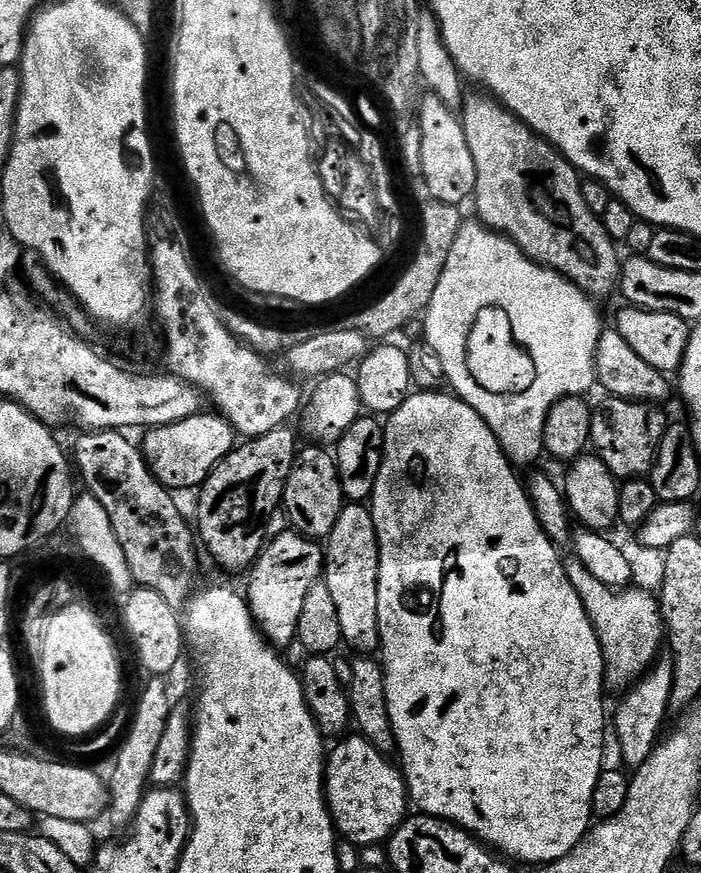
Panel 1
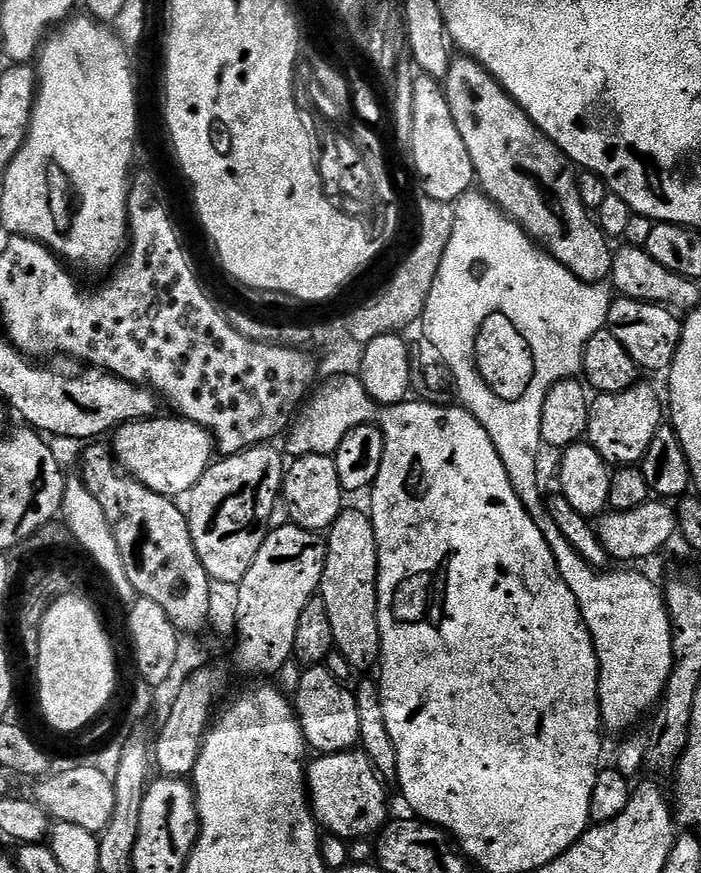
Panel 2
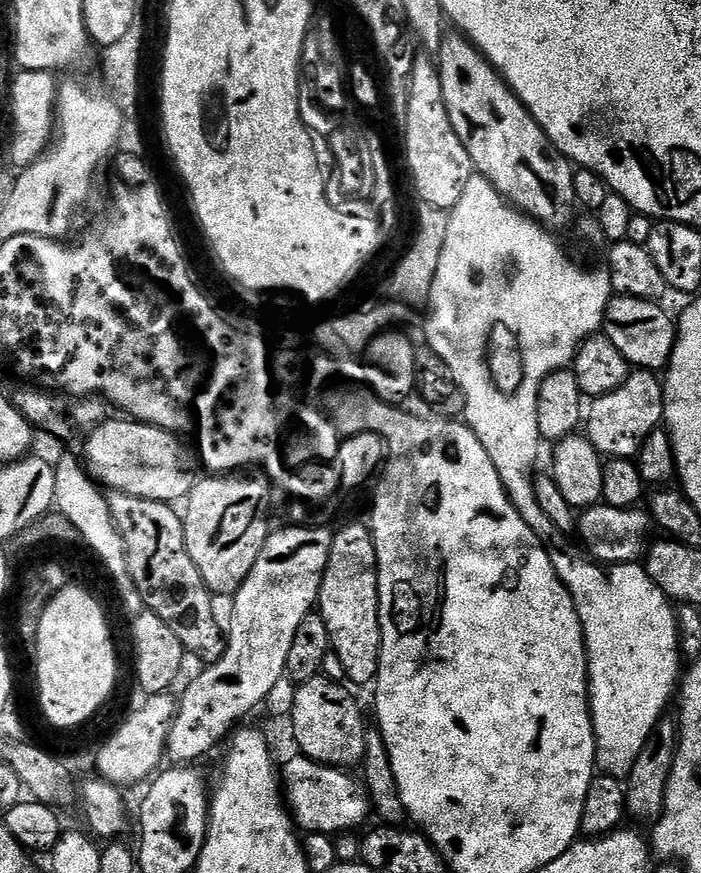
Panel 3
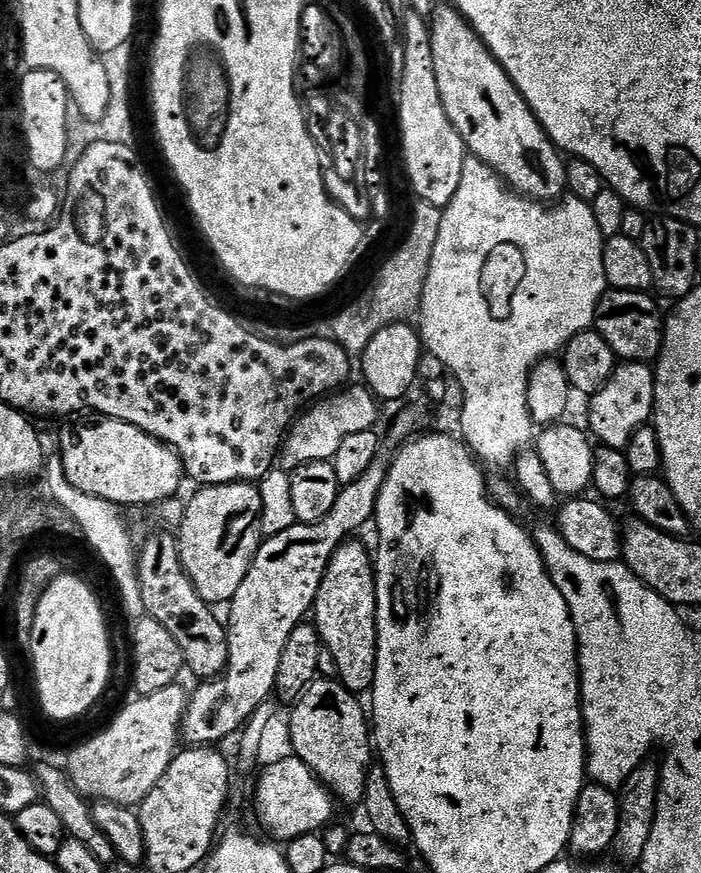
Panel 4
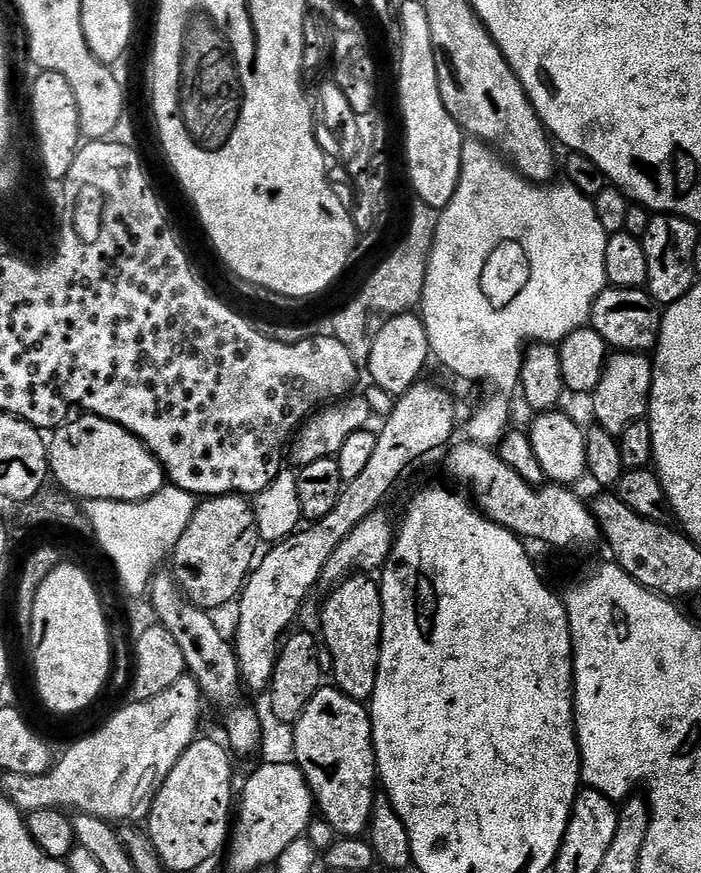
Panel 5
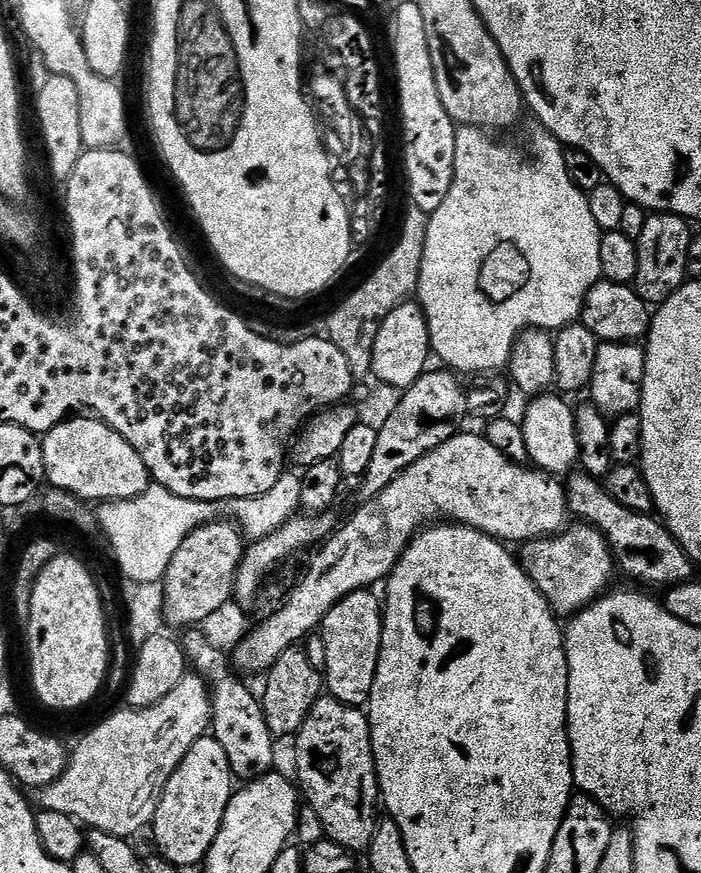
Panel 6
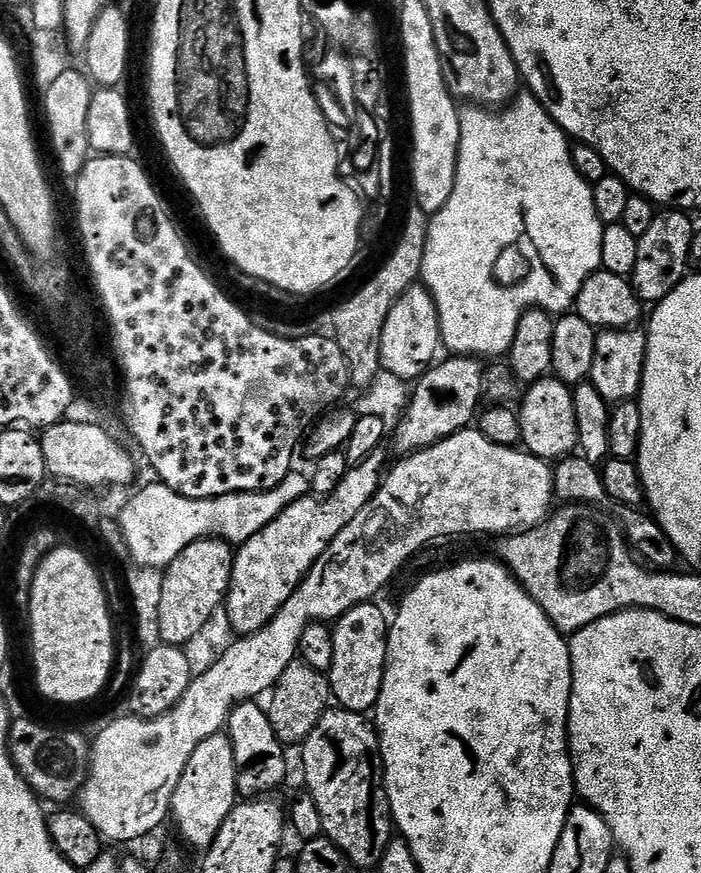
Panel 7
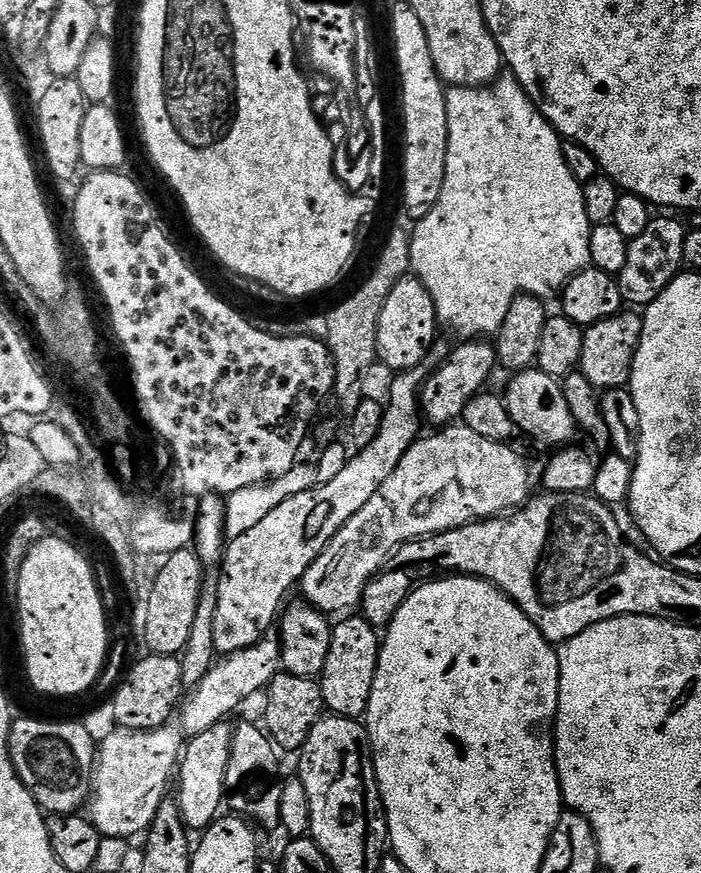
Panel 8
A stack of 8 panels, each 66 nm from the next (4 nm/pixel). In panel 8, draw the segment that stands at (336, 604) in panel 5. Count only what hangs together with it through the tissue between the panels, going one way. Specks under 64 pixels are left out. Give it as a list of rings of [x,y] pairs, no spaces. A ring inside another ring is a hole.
[[[352,614],[332,629],[329,653],[318,683],[324,695],[324,706],[329,713],[349,718],[360,718],[368,711],[374,674],[380,657],[381,637],[377,629],[363,615]]]

